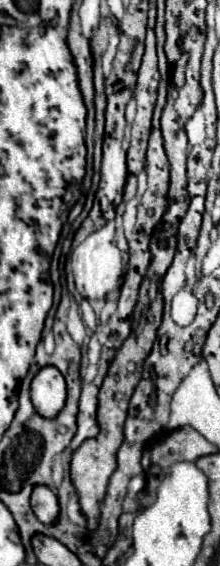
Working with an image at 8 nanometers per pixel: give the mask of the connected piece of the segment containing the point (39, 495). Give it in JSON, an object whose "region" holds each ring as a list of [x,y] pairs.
{"region":[[[35,486],[31,494],[31,508],[43,524],[53,524],[59,516],[59,502],[49,486]]]}

